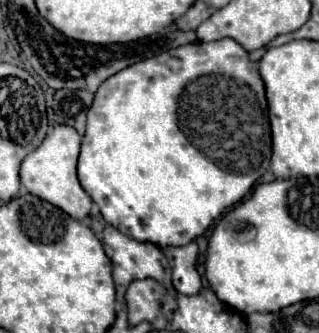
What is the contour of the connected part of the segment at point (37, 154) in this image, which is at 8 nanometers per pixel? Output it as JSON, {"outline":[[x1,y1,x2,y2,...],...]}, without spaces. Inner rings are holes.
{"outline":[[56,125,52,129,52,133,48,133,46,139,40,143,40,147,36,151,28,153,20,165,20,181,28,189,28,193,60,207,64,213,72,215,78,221,86,219,90,215,90,209,92,209,92,199,82,189,78,175,76,175,80,141,82,141,82,137,76,133,74,127]]}

